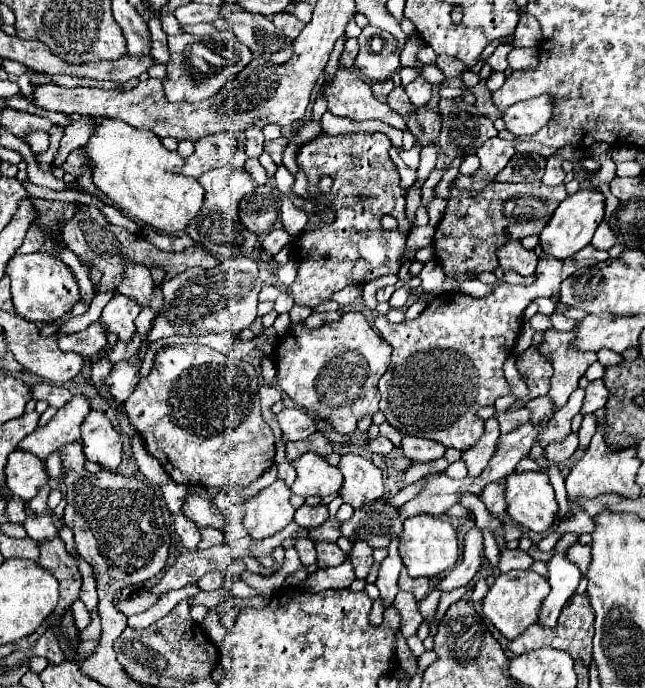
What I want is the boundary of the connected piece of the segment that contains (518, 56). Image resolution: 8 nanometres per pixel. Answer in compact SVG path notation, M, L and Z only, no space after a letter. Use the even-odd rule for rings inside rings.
M532 47L532 49L514 49L508 55L508 63L510 63L510 69L514 69L514 71L536 69L536 65L538 65L538 49L536 47Z

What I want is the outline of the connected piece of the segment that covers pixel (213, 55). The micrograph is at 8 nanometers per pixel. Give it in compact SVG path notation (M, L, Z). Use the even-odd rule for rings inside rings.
M220 31L214 35L174 35L168 37L168 49L170 61L166 63L168 75L164 81L164 93L166 99L174 103L196 103L210 99L224 89L230 77L240 73L252 61L250 49L242 45L232 31Z

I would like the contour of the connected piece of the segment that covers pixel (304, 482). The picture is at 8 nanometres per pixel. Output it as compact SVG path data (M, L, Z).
M304 453L296 461L292 461L296 469L296 481L292 483L292 491L296 495L308 497L308 495L332 495L338 493L342 485L340 469L332 467L324 457L316 453Z

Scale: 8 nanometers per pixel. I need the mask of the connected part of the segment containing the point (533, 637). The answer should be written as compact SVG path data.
M574 593L570 597L570 601L564 605L556 627L548 629L548 627L542 627L540 623L534 623L534 625L530 625L530 629L526 633L520 635L520 639L514 639L508 645L508 649L512 655L522 655L522 653L528 653L532 649L554 647L554 649L562 649L562 651L570 653L570 657L574 661L582 661L588 667L592 663L592 637L594 637L594 609L588 601L588 595Z

